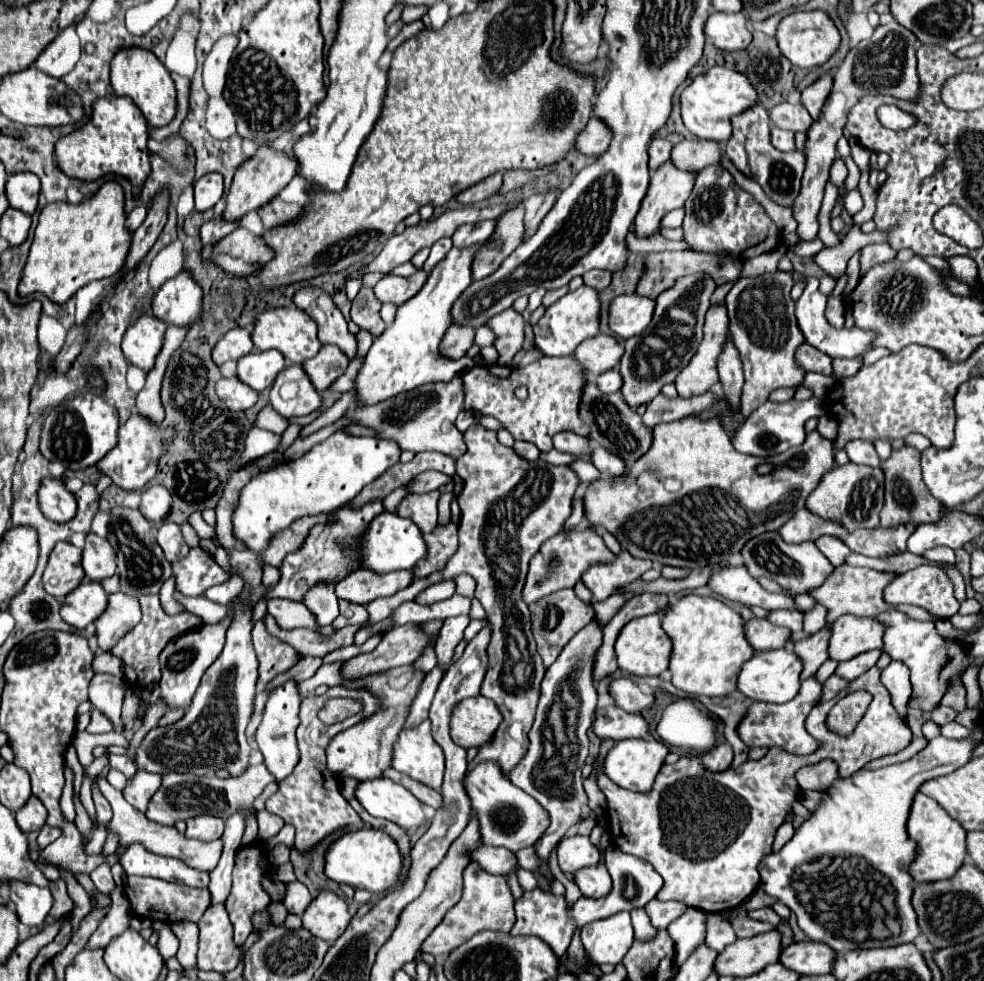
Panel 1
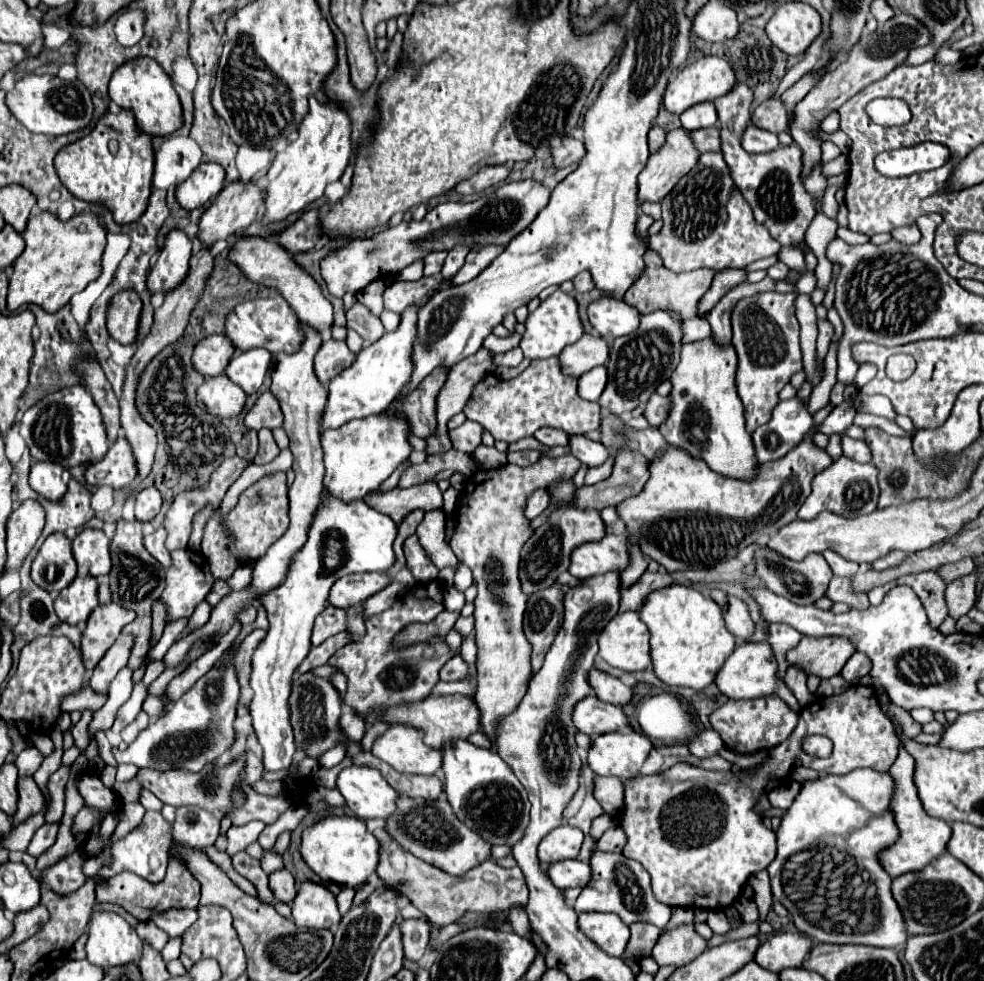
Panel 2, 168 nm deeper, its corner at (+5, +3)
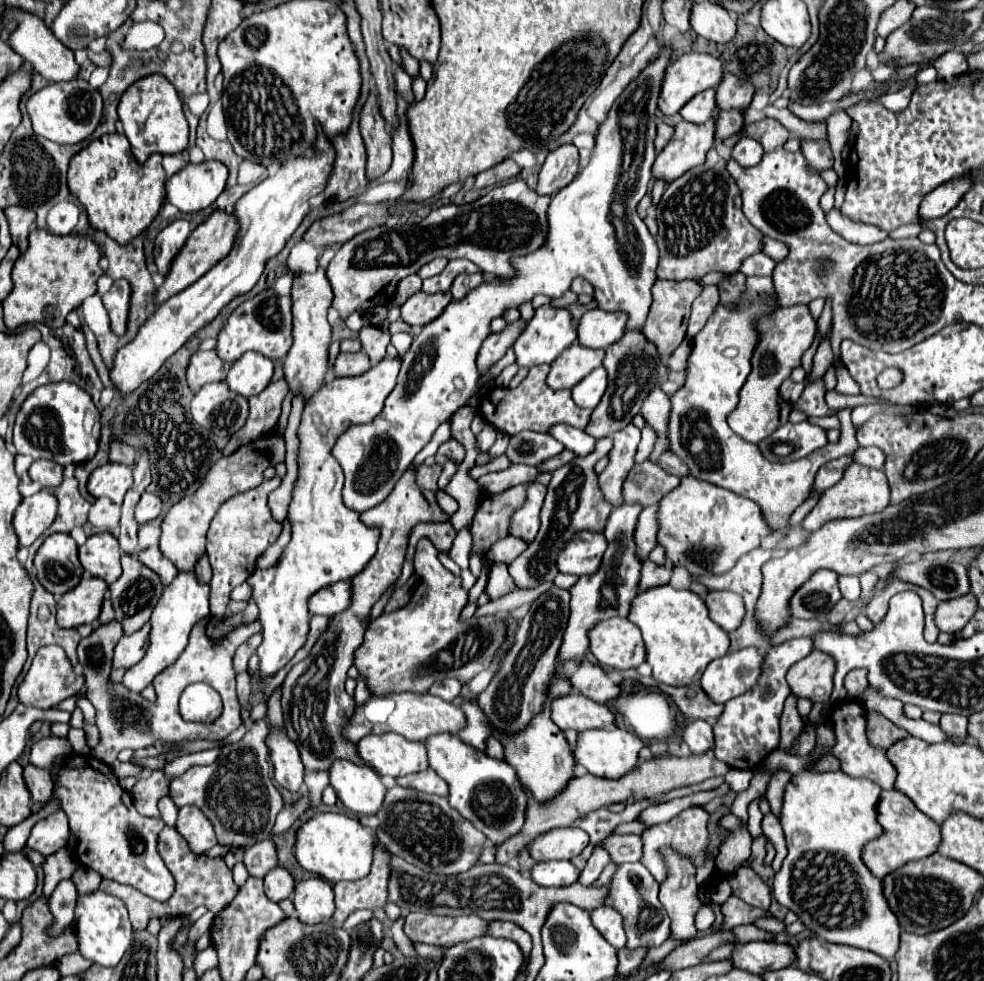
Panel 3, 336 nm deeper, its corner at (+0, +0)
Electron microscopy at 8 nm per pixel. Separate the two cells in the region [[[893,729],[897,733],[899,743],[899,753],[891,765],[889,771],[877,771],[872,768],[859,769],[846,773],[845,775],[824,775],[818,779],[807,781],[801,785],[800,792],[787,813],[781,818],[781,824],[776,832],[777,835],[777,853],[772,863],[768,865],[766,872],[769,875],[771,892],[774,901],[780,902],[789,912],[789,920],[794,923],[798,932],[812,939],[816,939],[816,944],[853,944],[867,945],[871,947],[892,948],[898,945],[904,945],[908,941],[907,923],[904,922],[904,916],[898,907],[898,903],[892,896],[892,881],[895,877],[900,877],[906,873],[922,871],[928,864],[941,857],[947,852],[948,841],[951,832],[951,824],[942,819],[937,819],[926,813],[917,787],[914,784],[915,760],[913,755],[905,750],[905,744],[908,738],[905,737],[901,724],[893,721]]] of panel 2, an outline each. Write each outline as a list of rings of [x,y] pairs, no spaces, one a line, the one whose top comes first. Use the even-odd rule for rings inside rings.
[[[893,721],[893,729],[895,729],[900,743],[899,753],[896,760],[894,760],[894,764],[889,769],[890,775],[895,779],[895,793],[891,803],[891,810],[900,836],[890,847],[880,852],[879,859],[885,871],[892,878],[895,878],[906,873],[922,871],[928,864],[941,857],[944,852],[947,852],[948,841],[950,836],[952,836],[952,832],[951,824],[928,815],[924,810],[913,779],[915,760],[913,755],[905,750],[905,744],[909,740],[905,737],[901,724],[898,721]]]
[[[872,768],[859,769],[846,773],[845,775],[824,775],[818,779],[807,781],[801,785],[800,792],[787,813],[781,818],[781,824],[776,832],[777,853],[772,863],[768,865],[766,872],[769,875],[771,892],[774,901],[780,902],[789,912],[789,920],[794,923],[798,932],[812,939],[816,944],[853,944],[867,945],[871,947],[892,948],[904,945],[908,941],[907,923],[898,907],[898,903],[892,896],[893,878],[887,873],[880,863],[880,852],[890,847],[900,836],[899,829],[894,820],[891,810],[892,799],[895,793],[895,779],[889,771],[877,771]]]

